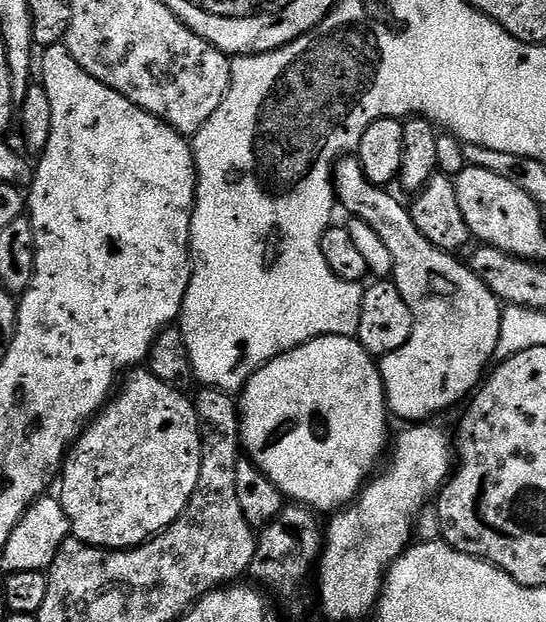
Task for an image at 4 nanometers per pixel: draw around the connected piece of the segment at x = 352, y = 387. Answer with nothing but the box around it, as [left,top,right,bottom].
[238,335,389,513]

